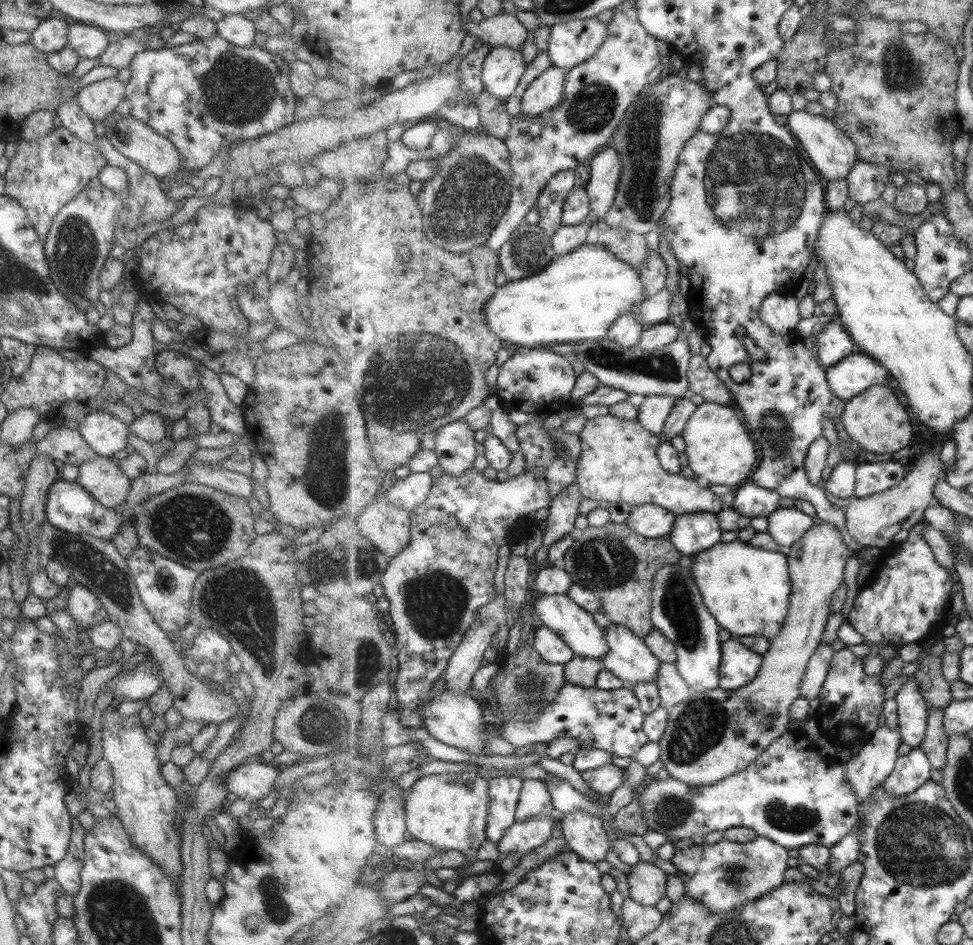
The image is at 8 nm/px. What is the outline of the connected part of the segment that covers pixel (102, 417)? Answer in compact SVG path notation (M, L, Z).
M107 411L87 412L76 429L97 455L111 457L125 448L127 425Z

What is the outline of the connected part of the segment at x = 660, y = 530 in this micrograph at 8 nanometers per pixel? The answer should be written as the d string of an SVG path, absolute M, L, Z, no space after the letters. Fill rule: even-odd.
M657 504L639 505L627 518L626 525L647 538L668 537L673 531L676 515Z

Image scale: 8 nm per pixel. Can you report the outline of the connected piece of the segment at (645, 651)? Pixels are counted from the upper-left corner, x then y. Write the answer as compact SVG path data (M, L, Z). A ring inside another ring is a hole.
M611 623L604 630L609 644L609 653L601 660L605 669L615 673L630 688L637 683L659 680L659 669L664 663L644 638L625 625Z

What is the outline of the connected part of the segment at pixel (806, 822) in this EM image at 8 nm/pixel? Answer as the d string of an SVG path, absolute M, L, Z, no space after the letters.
M800 729L790 730L775 739L747 769L739 771L714 785L691 786L677 778L654 779L645 783L638 800L643 806L645 822L651 831L677 839L691 837L699 840L711 832L724 832L737 826L755 830L759 835L793 850L807 845L835 846L860 823L859 798L846 778L846 765L833 762L831 756L821 756L819 746L811 742Z

